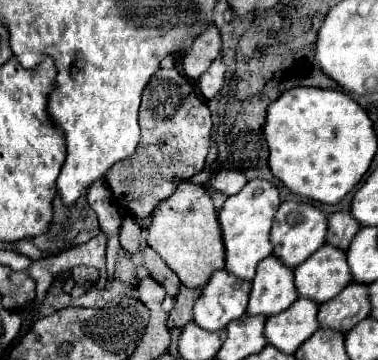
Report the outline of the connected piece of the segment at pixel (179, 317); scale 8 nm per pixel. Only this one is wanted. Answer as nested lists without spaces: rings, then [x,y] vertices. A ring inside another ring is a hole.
[[[181,286],[175,308],[169,314],[169,322],[167,322],[169,328],[183,328],[185,324],[189,324],[193,320],[193,304],[195,304],[197,296],[201,296],[201,290],[197,290],[197,288],[191,290],[191,288]]]

